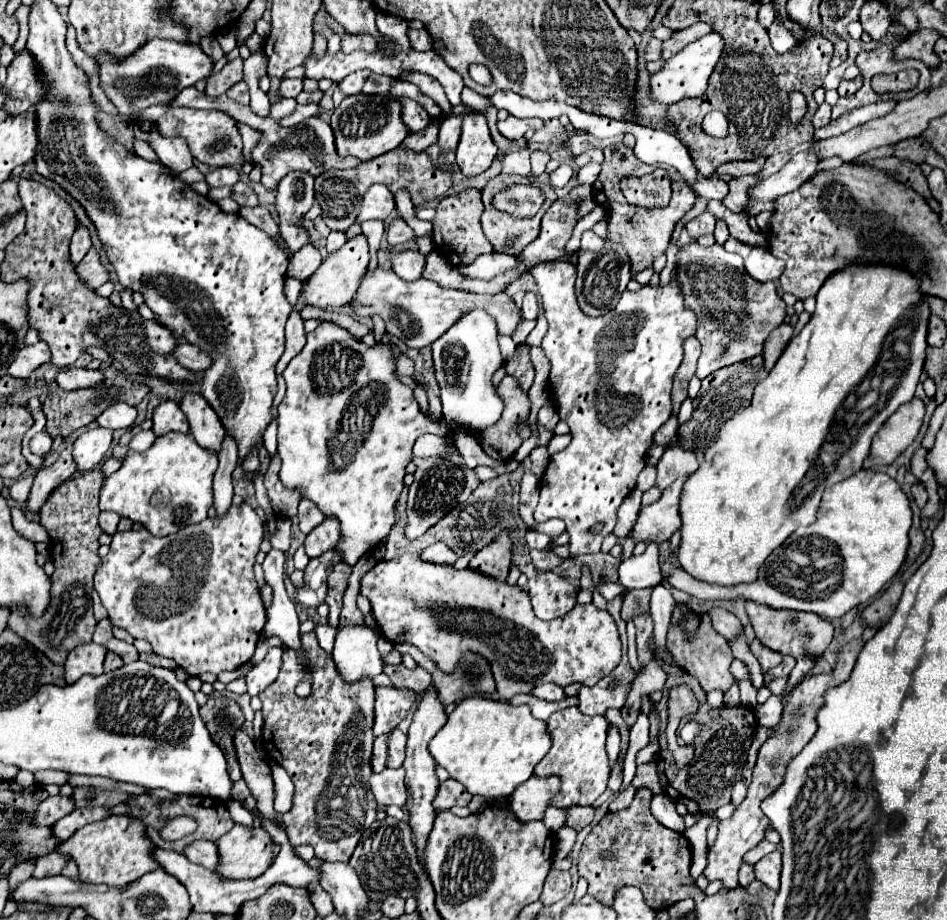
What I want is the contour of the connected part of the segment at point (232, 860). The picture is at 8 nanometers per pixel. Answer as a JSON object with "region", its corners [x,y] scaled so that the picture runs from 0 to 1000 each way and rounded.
{"region":[[[247,897],[239,908],[228,914],[230,921],[230,949],[234,955],[270,955],[277,951],[287,936],[287,912],[275,901],[262,901]]]}

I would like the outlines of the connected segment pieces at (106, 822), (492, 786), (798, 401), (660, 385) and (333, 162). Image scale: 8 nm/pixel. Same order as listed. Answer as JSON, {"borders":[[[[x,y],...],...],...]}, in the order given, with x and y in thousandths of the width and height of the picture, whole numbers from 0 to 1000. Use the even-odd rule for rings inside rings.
{"borders":[[[[116,886],[108,892],[95,895],[82,901],[68,918],[61,918],[61,927],[72,929],[82,940],[84,958],[89,960],[110,960],[116,964],[131,964],[156,947],[163,947],[163,934],[158,932],[161,914],[152,908],[150,895],[139,895],[139,888],[133,886]]],[[[498,755],[473,777],[473,786],[454,805],[454,818],[496,864],[524,868],[539,866],[547,853],[555,851],[564,842],[564,834],[581,816],[581,810],[577,786],[564,782],[558,766],[543,768],[534,762]]],[[[900,288],[898,292],[889,292],[889,297],[883,297],[874,301],[874,305],[868,310],[868,314],[862,321],[862,338],[853,353],[834,371],[834,377],[828,379],[826,388],[817,397],[817,401],[811,405],[807,414],[803,414],[796,423],[796,434],[792,442],[777,449],[773,455],[769,455],[756,482],[746,490],[743,503],[737,508],[735,514],[731,514],[718,538],[718,595],[716,595],[716,610],[724,623],[735,627],[737,632],[756,634],[756,636],[779,636],[779,634],[794,634],[798,629],[800,618],[809,610],[809,605],[824,595],[834,579],[838,579],[847,571],[855,571],[862,566],[862,555],[868,542],[868,536],[874,527],[881,527],[885,523],[891,523],[893,518],[902,516],[910,510],[910,501],[919,492],[919,479],[925,473],[925,468],[931,464],[931,460],[955,438],[959,438],[965,432],[965,425],[969,418],[969,412],[974,408],[974,392],[978,388],[978,353],[982,345],[982,336],[978,332],[974,318],[969,318],[969,303],[961,301],[961,297],[952,297],[952,292],[933,292],[936,288]]],[[[585,284],[585,286],[570,286],[566,290],[560,292],[562,301],[566,303],[566,310],[568,310],[568,316],[570,316],[570,327],[572,327],[572,334],[574,334],[574,342],[577,342],[577,349],[579,349],[579,362],[577,366],[572,368],[572,379],[581,392],[581,427],[583,427],[583,436],[585,436],[585,442],[591,451],[593,458],[598,458],[602,462],[602,471],[604,471],[604,479],[602,484],[591,490],[591,492],[585,492],[581,497],[581,503],[572,516],[572,523],[570,523],[570,545],[568,545],[568,551],[564,555],[564,564],[566,566],[577,566],[581,562],[589,562],[598,568],[598,577],[604,586],[604,605],[612,603],[612,601],[631,601],[634,599],[634,592],[636,592],[636,586],[646,579],[648,571],[650,571],[650,555],[655,551],[655,547],[659,545],[659,540],[672,529],[672,518],[674,514],[680,510],[682,501],[680,501],[680,495],[684,490],[684,486],[688,484],[688,473],[705,458],[705,453],[710,451],[710,436],[707,436],[707,425],[710,425],[710,410],[716,401],[716,397],[720,395],[720,373],[731,366],[735,362],[735,351],[737,351],[737,345],[731,336],[724,334],[722,329],[722,321],[720,321],[720,310],[716,305],[716,301],[712,299],[710,305],[705,310],[695,310],[695,312],[686,312],[686,310],[680,310],[678,314],[674,316],[659,316],[657,323],[655,323],[655,329],[653,334],[648,334],[644,340],[636,342],[636,345],[621,345],[615,340],[615,336],[610,334],[608,329],[608,321],[606,321],[606,305],[608,305],[608,292],[604,286],[600,284]],[[629,568],[636,568],[636,577],[634,579],[625,579],[623,575],[629,571]]],[[[196,95],[194,99],[190,99],[190,103],[182,110],[182,114],[188,114],[188,116],[209,116],[209,118],[230,118],[230,121],[237,121],[241,123],[243,127],[247,127],[249,132],[258,134],[258,136],[264,136],[266,140],[275,142],[277,145],[277,151],[272,153],[272,158],[266,162],[266,171],[268,175],[277,177],[277,195],[275,199],[287,208],[294,203],[296,195],[300,190],[304,190],[306,186],[323,186],[325,190],[329,192],[336,192],[338,188],[346,186],[346,184],[372,184],[376,182],[380,175],[376,171],[357,171],[355,162],[353,162],[353,147],[351,147],[351,140],[348,136],[338,129],[338,127],[327,127],[310,138],[296,138],[294,132],[289,129],[279,129],[279,127],[272,127],[264,121],[264,116],[260,114],[251,114],[247,112],[241,103],[232,103],[232,105],[220,105],[218,101],[211,101],[207,99],[205,95]]]]}

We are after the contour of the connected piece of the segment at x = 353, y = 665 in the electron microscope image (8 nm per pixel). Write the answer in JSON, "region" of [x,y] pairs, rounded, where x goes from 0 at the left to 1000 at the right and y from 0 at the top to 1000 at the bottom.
{"region":[[[386,679],[357,682],[353,695],[353,721],[363,742],[395,738],[403,732],[403,716],[397,705],[399,688]]]}

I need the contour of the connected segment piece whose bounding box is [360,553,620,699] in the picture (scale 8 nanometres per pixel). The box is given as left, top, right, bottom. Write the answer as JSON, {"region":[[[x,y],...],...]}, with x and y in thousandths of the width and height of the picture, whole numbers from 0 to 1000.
{"region":[[[429,601],[412,610],[401,610],[382,627],[380,645],[391,651],[393,666],[403,690],[410,697],[431,697],[439,701],[471,732],[479,729],[488,710],[509,710],[509,714],[513,714],[520,723],[524,749],[530,760],[539,760],[545,753],[560,753],[564,745],[572,742],[587,742],[591,747],[615,742],[625,747],[655,718],[653,684],[644,666],[640,666],[638,662],[631,662],[625,655],[608,658],[602,666],[596,668],[596,673],[572,675],[562,664],[560,647],[549,638],[541,638],[530,632],[517,632],[517,627],[509,627],[509,623],[501,623],[498,618],[482,621],[477,614],[450,612],[439,601]]]}

